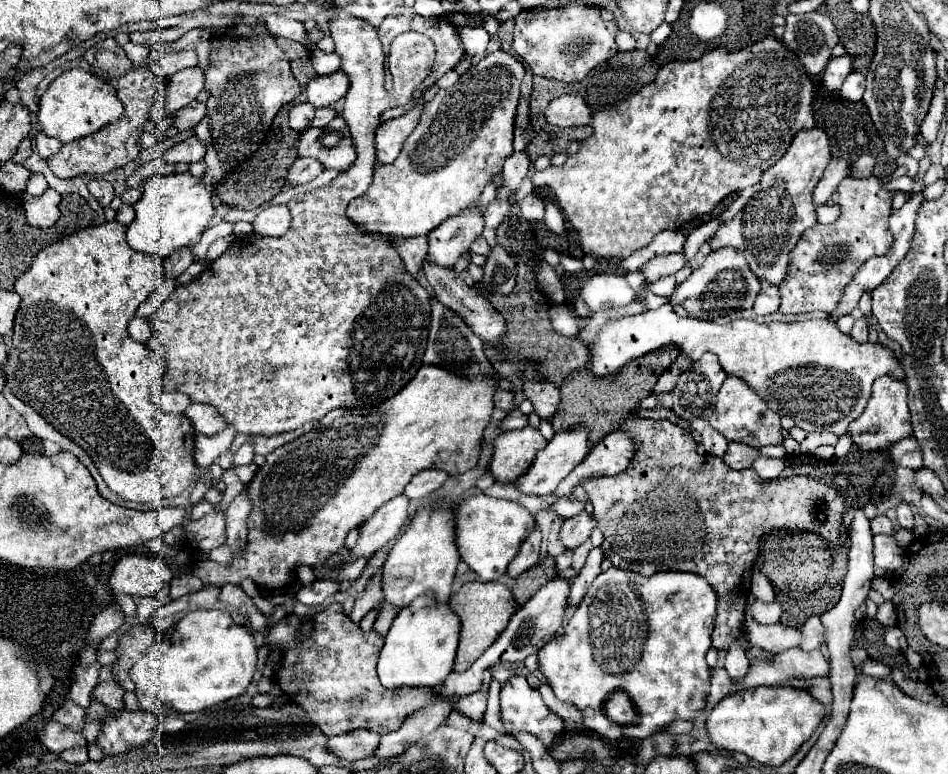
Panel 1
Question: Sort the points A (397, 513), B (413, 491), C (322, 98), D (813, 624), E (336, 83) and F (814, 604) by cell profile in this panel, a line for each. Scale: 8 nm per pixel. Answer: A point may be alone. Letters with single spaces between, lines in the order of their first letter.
A
B
C E
D
F

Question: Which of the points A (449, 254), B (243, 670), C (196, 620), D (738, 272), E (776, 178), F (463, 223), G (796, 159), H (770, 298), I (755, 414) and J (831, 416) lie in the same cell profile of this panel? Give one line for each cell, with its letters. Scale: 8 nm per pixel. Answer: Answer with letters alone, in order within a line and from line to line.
A F
B C
D
E G
H
I
J

